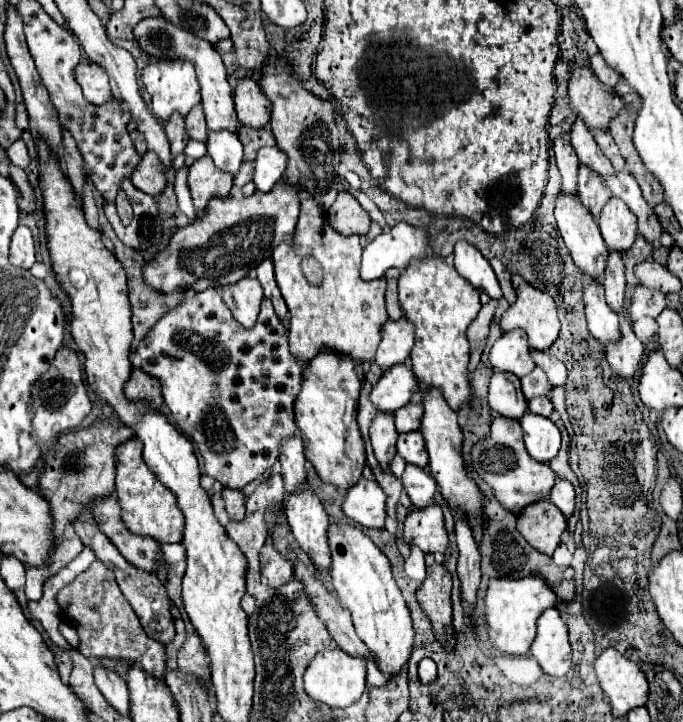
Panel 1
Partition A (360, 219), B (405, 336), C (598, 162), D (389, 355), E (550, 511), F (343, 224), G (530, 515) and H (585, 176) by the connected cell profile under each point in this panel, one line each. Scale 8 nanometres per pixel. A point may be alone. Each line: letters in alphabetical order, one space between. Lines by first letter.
A F
B D
C
E G
H

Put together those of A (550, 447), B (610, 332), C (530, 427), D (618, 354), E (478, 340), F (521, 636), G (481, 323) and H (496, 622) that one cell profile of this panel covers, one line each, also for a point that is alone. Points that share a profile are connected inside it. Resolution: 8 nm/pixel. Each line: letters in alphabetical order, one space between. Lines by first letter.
A C
B
D
E G
F H

